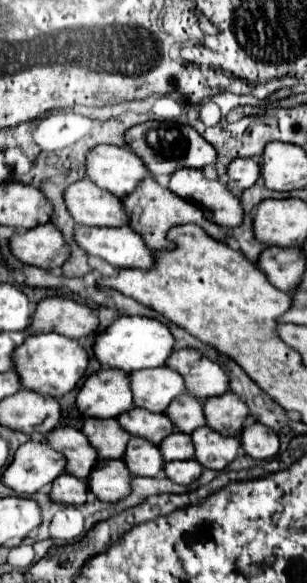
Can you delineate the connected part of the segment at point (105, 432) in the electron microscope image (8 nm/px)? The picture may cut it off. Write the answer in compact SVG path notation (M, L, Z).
M85 419L81 431L91 439L91 445L99 449L99 457L107 459L121 459L131 439L131 433L127 433L117 419Z

